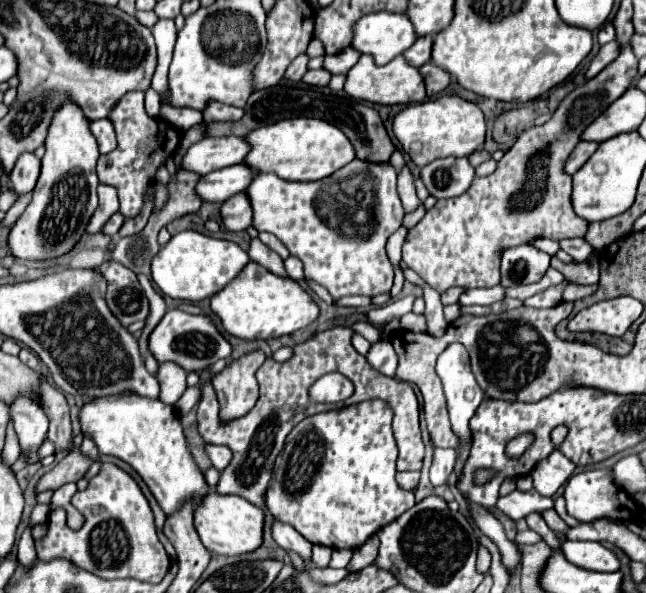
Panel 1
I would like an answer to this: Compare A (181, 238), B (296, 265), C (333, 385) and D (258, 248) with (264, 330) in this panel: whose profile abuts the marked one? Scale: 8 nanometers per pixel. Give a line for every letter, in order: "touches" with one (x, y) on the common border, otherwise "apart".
A: touches (230, 281)
B: touches (292, 278)
C: apart
D: touches (268, 269)

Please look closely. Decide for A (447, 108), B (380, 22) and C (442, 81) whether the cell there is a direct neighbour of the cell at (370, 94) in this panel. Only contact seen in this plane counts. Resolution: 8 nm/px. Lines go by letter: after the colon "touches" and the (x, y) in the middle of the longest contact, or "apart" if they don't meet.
A: touches (416, 102)
B: touches (378, 63)
C: touches (424, 83)

